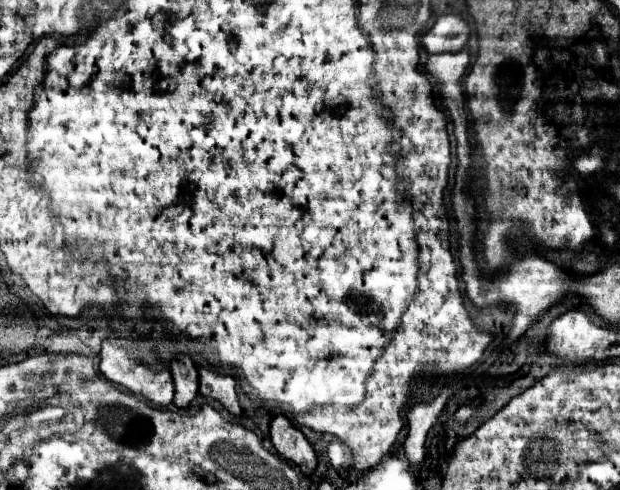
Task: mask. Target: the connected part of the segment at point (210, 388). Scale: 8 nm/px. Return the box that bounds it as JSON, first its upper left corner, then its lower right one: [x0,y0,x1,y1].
[200,368,240,416]

